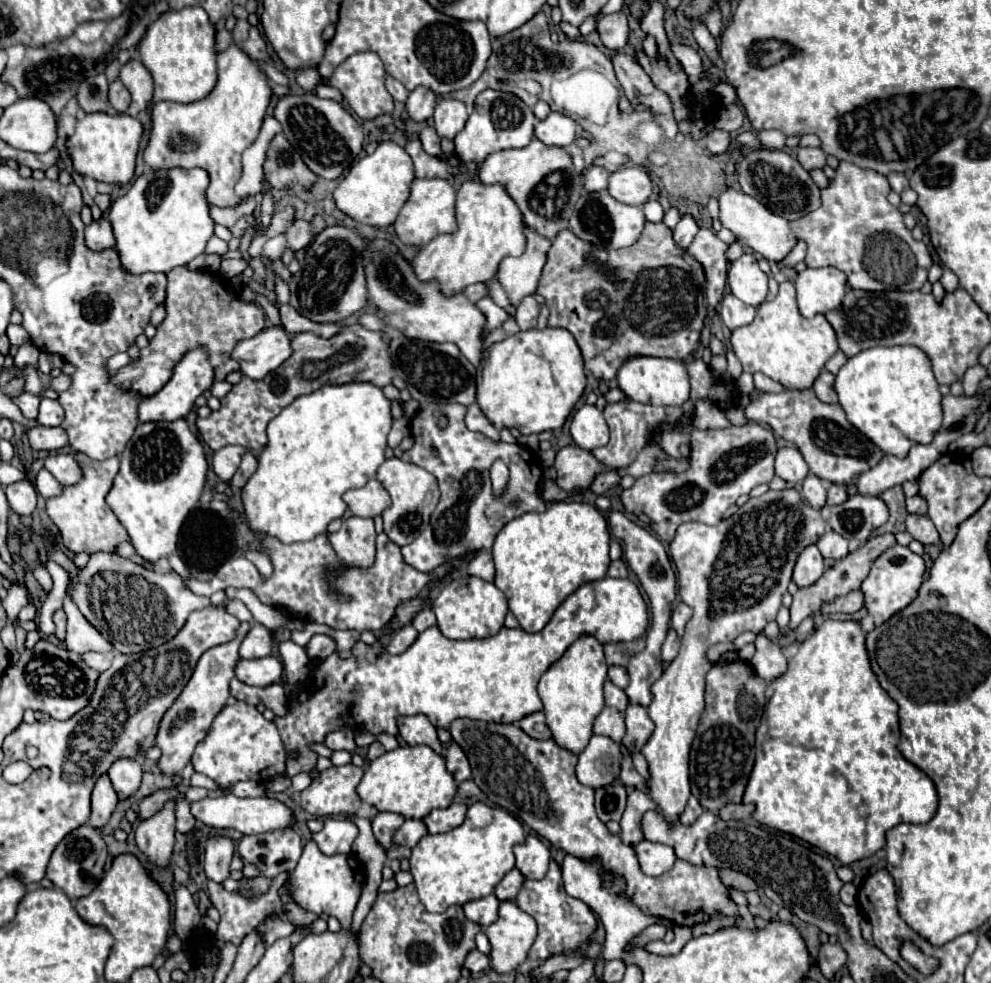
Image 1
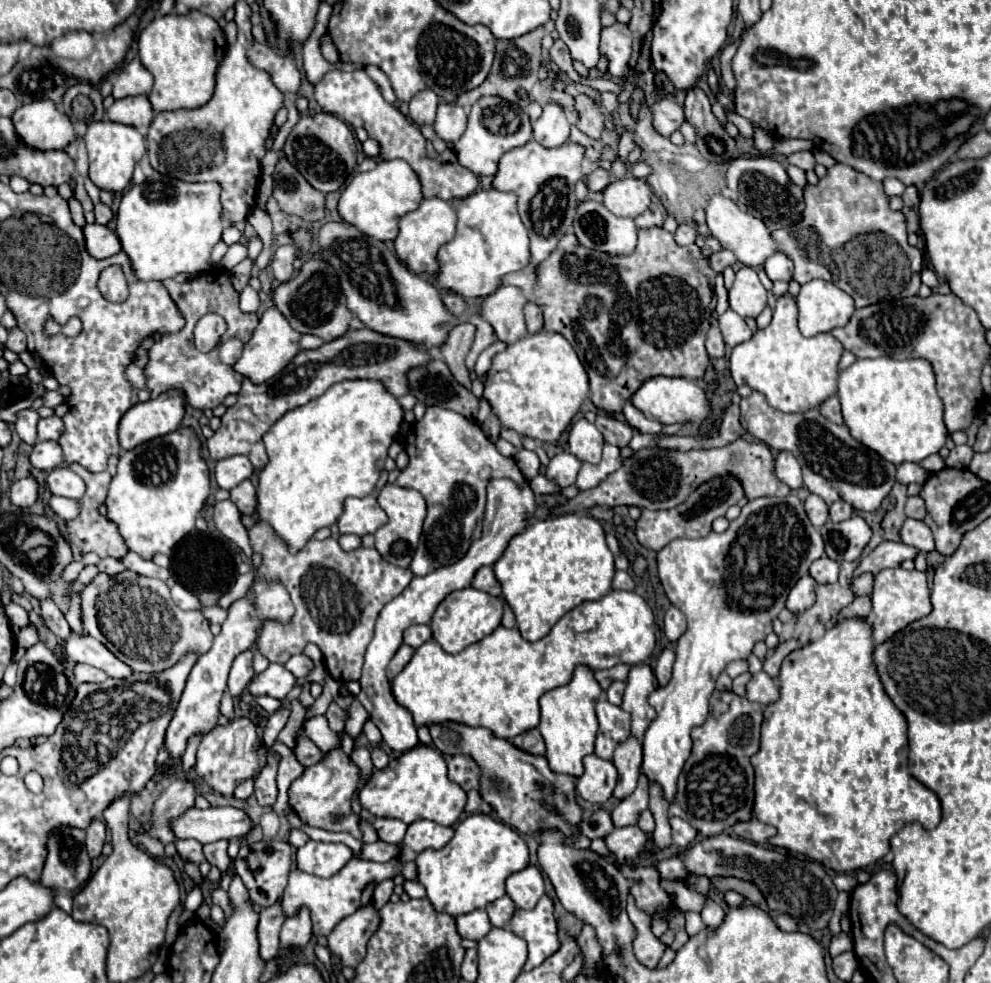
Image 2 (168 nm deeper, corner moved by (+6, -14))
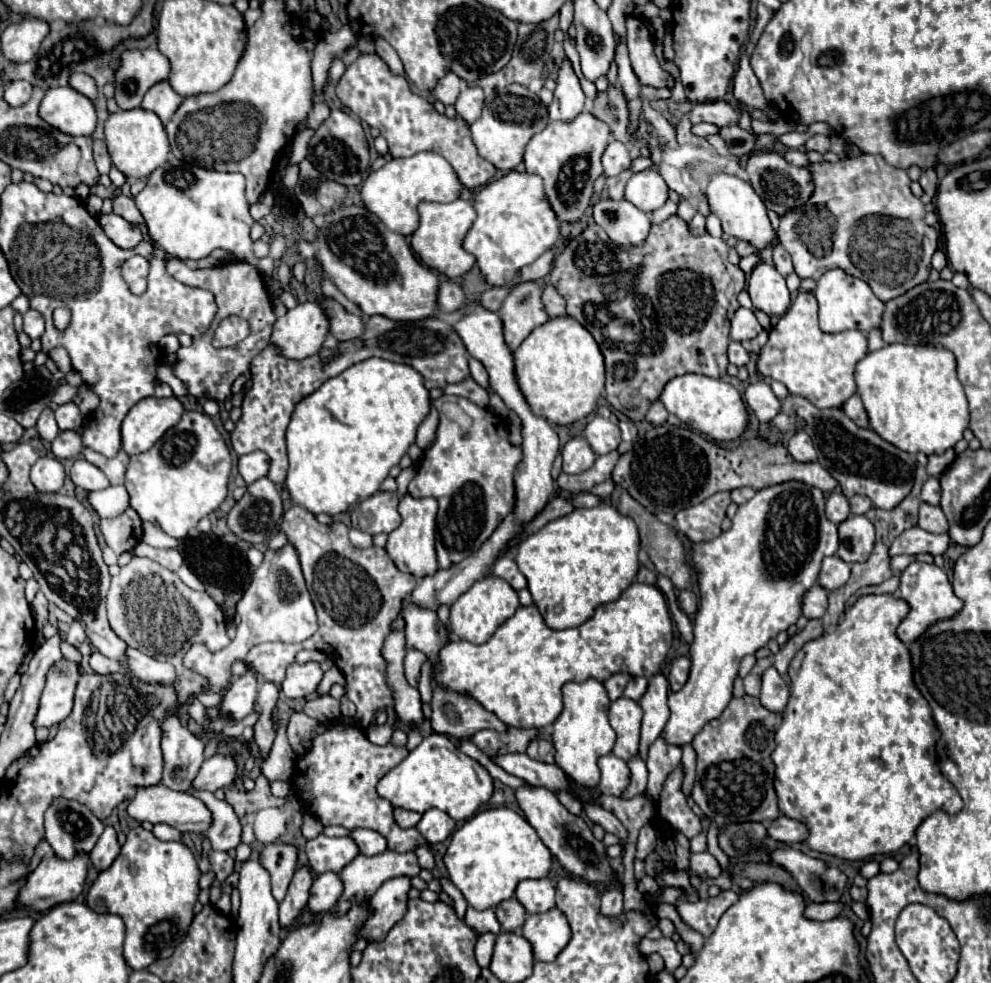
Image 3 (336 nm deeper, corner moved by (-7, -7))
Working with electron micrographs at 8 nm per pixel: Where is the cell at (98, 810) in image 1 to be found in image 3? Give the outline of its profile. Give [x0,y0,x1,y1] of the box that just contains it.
[90,825,120,871]

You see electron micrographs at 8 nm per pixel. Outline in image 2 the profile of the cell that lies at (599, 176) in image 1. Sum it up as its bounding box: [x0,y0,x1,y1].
[587,166,611,192]

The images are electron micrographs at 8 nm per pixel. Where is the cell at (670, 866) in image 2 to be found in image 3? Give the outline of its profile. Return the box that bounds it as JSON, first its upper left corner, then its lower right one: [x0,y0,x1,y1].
[688,851,722,879]

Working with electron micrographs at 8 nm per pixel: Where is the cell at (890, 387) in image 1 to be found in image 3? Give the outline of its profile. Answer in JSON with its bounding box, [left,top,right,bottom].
[856,343,968,453]

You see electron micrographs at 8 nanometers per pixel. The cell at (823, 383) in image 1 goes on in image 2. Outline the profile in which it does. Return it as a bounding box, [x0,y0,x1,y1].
[821,396,843,424]

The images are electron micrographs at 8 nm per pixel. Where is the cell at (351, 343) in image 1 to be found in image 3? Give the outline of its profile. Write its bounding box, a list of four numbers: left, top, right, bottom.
[230,315,470,485]

